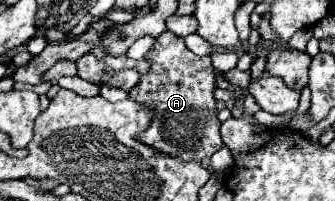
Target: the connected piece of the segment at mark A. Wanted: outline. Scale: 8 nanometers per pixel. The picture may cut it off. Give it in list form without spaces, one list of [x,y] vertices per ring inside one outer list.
[[[170,30],[162,32],[156,38],[144,58],[150,62],[150,72],[140,76],[140,82],[128,92],[128,98],[154,110],[154,118],[150,126],[140,136],[136,136],[136,140],[152,146],[158,152],[180,158],[182,162],[202,162],[204,158],[220,150],[220,120],[214,98],[214,90],[218,86],[214,74],[216,70],[210,58],[202,58],[190,52],[184,40]]]

